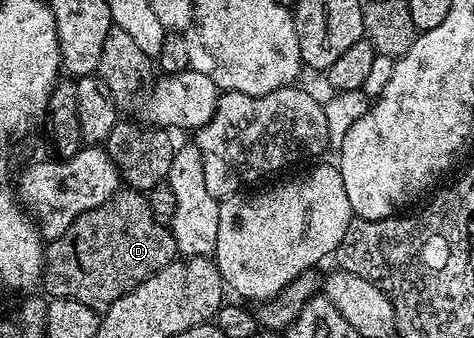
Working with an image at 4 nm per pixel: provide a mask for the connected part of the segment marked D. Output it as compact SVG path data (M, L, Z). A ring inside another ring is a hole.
M135 188L120 190L111 200L104 201L100 206L80 214L60 238L49 241L44 248L41 287L46 287L51 297L63 296L76 302L84 302L84 306L95 310L105 310L116 302L116 298L124 298L140 282L152 278L164 266L168 266L179 255L176 238L167 225L156 222L147 197Z

